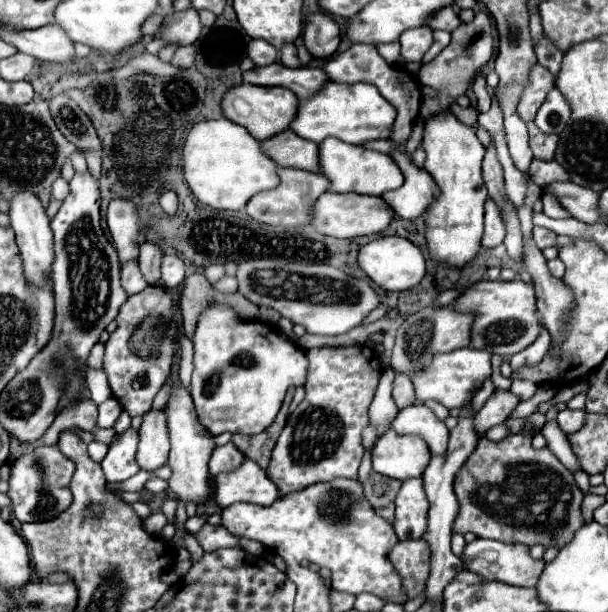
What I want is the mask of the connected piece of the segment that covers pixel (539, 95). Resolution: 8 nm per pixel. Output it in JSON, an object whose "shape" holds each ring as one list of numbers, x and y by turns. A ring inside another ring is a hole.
{"shape":[[536,63,532,67,532,73,530,73,530,81,526,85,526,89,522,91,520,95,520,101,518,101,518,107,516,111,520,113,520,119,524,123,528,121,534,121,536,117,536,107,540,107,548,95,548,91,554,87,554,77,552,73,542,67,540,63]]}

